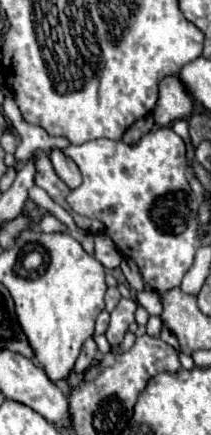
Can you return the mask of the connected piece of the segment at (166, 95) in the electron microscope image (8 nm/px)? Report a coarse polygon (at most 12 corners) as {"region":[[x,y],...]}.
{"region":[[175,77],[159,81],[151,111],[167,127],[191,113],[191,95]]}

